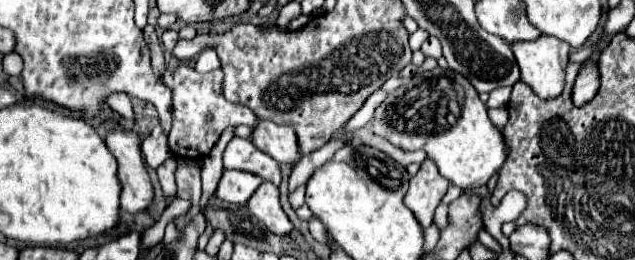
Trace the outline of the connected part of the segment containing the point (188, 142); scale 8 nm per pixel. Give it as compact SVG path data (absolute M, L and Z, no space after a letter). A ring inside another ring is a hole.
M178 67L174 73L164 73L164 83L168 83L174 93L174 121L168 135L168 143L174 157L196 159L200 155L208 155L226 127L248 125L252 131L256 129L258 119L252 111L248 111L248 107L232 105L224 99L222 77L222 69L200 75L190 67ZM208 117L212 119L208 121Z

